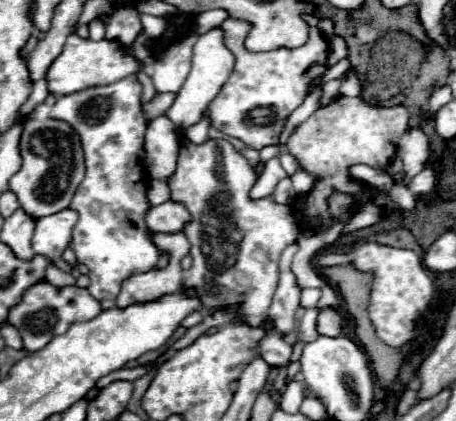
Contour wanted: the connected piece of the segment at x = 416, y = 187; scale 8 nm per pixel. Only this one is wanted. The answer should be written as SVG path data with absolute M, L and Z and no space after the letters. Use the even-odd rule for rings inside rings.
M425 167L423 171L417 174L409 183L409 189L415 195L421 193L432 193L437 185L437 173L431 167Z

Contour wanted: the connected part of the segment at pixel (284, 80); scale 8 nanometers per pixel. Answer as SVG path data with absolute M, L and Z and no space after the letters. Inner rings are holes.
M227 19L221 23L221 29L225 29L225 45L233 49L235 69L227 83L221 87L219 95L207 107L205 115L209 115L213 127L219 131L241 139L253 149L263 149L265 145L279 141L289 115L303 103L311 91L313 81L327 71L329 41L317 27L311 27L309 39L301 47L279 47L255 53L245 47L245 39L251 31L247 21Z

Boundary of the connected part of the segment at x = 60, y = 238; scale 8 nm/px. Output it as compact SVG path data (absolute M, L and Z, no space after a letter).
M63 209L53 215L39 217L37 227L35 227L35 235L31 241L35 253L49 257L65 273L71 271L73 267L61 259L61 253L71 241L71 233L73 233L75 223L77 223L77 213L73 209Z

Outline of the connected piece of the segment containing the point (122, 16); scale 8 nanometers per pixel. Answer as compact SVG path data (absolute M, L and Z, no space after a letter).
M121 7L113 13L109 25L107 25L107 35L105 37L121 37L121 41L125 41L125 45L129 45L135 41L137 33L143 29L139 13L135 7Z

